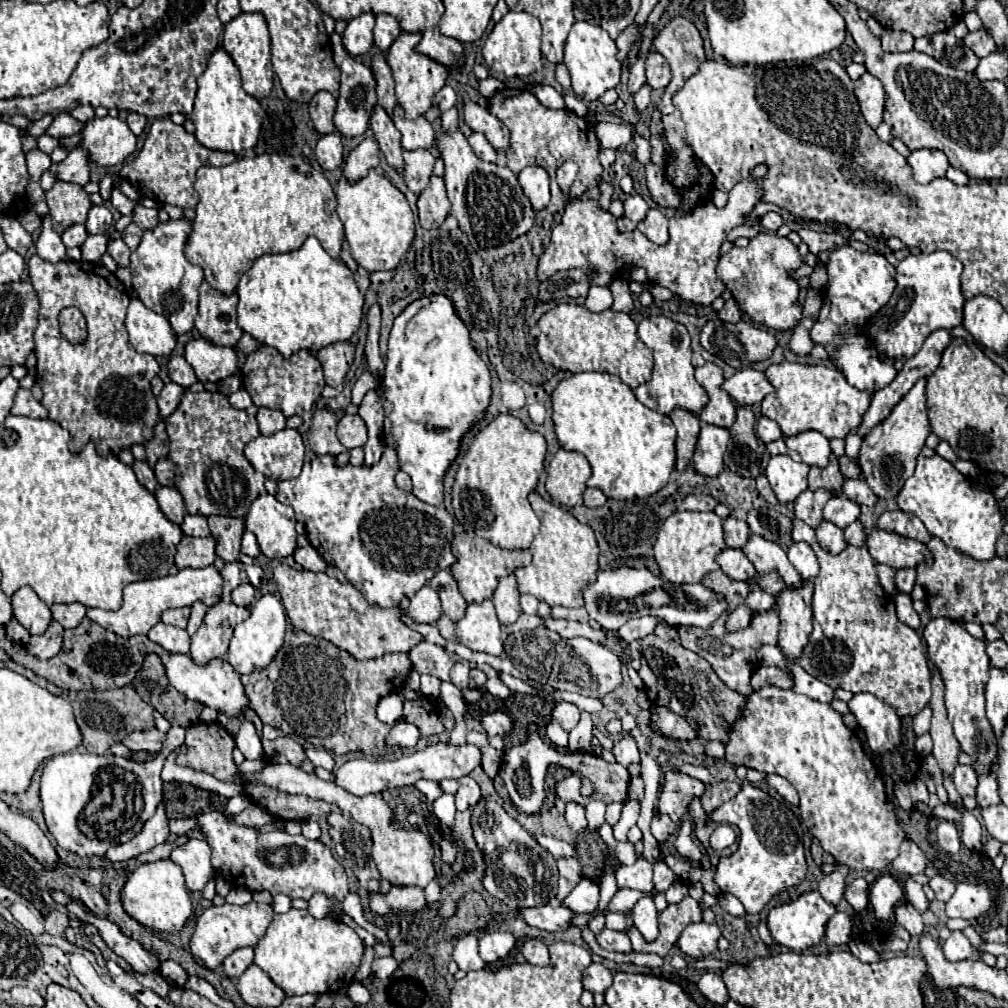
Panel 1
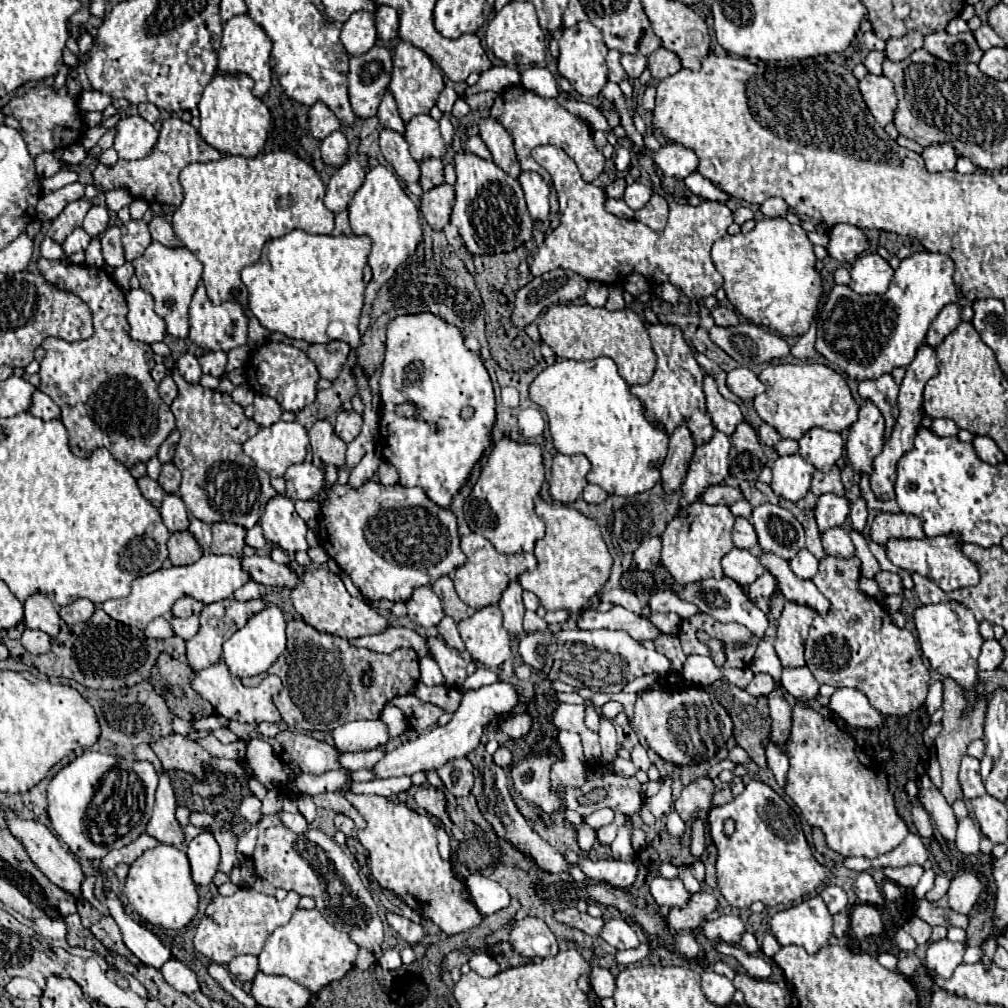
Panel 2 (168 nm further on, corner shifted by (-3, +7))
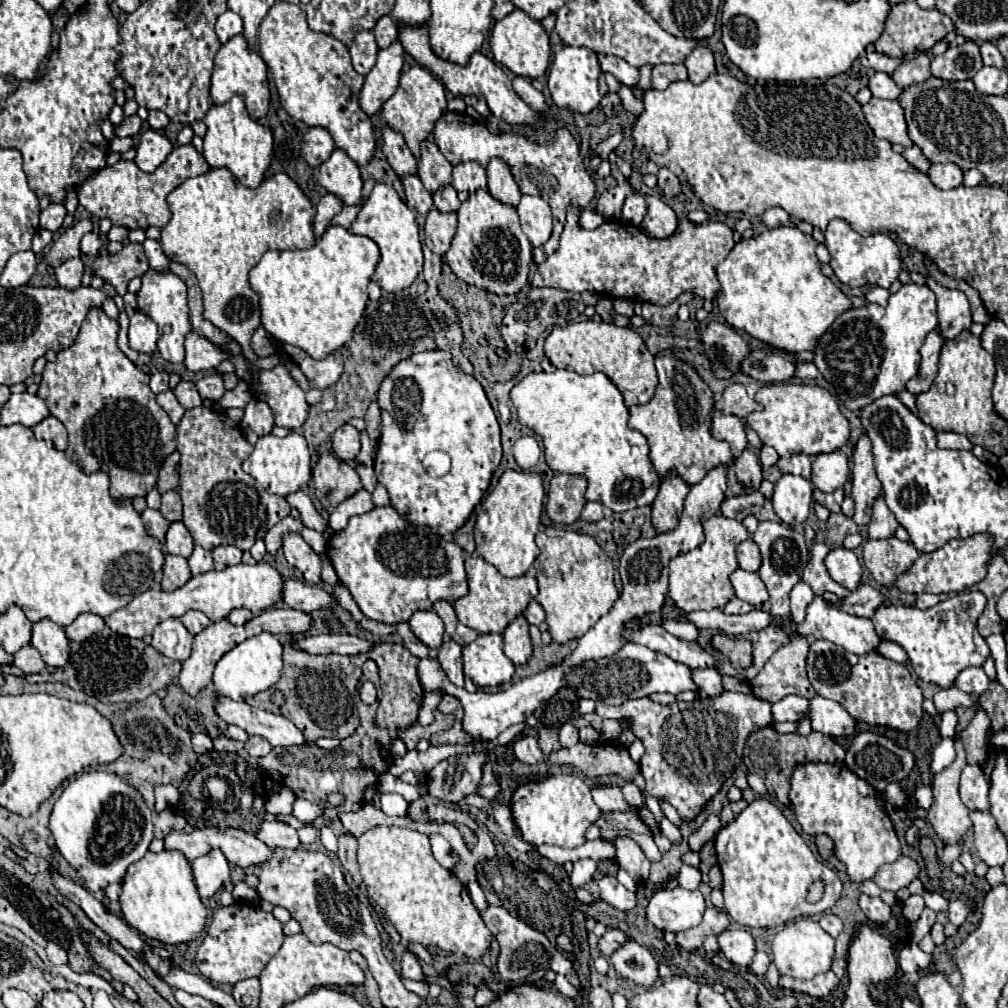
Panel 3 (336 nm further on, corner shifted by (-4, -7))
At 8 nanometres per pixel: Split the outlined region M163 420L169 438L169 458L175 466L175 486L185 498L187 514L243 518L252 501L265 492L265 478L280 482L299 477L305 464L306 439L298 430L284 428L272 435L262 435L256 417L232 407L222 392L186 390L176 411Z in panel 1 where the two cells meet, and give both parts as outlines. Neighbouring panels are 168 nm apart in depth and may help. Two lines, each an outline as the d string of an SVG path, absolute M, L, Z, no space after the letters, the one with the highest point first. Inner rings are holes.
M186 390L176 411L163 420L169 438L169 458L175 466L175 486L185 498L187 514L204 515L206 518L209 515L245 517L252 501L265 492L264 475L256 471L244 456L247 443L260 436L256 417L232 407L228 396L222 392Z
M284 428L272 435L260 434L256 439L251 439L244 448L244 456L256 471L264 475L264 478L280 482L300 476L305 464L305 447L306 439L298 430Z

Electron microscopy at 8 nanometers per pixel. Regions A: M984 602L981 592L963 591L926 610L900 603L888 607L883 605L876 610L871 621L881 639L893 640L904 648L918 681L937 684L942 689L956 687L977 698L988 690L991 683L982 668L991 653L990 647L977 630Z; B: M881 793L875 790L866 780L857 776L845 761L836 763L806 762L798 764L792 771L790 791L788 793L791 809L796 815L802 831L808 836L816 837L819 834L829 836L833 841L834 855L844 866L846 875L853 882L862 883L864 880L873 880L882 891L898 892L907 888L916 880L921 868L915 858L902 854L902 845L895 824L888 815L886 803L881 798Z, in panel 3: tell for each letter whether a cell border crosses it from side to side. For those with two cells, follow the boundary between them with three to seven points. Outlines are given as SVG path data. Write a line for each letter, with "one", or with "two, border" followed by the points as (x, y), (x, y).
A: two, border (981, 666), (969, 666), (963, 669), (955, 677), (955, 686)
B: two, border (902, 855), (893, 861), (884, 863), (872, 875), (872, 878)

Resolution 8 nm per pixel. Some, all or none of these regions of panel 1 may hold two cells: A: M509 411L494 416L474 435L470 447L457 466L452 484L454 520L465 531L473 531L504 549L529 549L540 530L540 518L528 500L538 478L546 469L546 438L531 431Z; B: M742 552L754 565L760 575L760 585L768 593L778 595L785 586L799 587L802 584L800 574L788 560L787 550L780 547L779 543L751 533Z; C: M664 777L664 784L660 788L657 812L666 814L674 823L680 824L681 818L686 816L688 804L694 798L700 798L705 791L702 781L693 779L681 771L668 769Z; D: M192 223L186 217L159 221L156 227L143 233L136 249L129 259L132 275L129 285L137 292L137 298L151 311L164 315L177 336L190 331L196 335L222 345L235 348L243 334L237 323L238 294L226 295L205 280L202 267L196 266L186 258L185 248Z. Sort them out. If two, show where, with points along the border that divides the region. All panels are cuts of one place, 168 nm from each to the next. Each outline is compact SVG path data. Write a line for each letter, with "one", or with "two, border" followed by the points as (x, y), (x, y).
A: one
B: two, border (760, 575), (774, 569), (785, 585)
C: one
D: two, border (204, 279), (198, 288), (198, 308), (193, 324), (195, 330)

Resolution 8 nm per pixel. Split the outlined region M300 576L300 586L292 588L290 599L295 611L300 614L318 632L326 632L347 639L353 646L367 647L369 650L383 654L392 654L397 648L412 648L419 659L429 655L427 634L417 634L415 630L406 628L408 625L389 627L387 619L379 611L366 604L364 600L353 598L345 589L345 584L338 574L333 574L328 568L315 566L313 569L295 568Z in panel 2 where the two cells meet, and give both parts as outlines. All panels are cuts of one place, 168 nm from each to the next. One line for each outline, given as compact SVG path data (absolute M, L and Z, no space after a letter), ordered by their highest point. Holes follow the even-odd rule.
M318 566L309 570L305 567L297 567L295 571L300 576L301 583L300 586L291 589L290 599L295 606L295 611L300 614L303 621L318 632L340 636L348 641L386 631L387 619L379 611L366 604L364 600L353 598L345 589L345 584L338 574L333 574L328 568Z
M408 625L387 627L386 631L375 635L361 636L358 639L349 639L353 646L367 647L369 650L383 654L392 654L397 648L412 648L419 659L429 655L427 634L417 634L415 630L406 628Z

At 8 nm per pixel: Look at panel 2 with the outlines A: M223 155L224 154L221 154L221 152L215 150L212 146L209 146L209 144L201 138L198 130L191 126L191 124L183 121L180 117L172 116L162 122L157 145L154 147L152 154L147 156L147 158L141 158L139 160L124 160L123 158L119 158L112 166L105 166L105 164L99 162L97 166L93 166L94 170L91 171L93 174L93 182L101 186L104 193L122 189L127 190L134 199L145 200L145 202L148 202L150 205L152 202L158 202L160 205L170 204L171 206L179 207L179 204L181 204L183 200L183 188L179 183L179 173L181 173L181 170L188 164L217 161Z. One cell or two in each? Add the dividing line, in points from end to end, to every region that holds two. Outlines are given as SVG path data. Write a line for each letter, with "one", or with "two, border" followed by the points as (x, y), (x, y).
A: one

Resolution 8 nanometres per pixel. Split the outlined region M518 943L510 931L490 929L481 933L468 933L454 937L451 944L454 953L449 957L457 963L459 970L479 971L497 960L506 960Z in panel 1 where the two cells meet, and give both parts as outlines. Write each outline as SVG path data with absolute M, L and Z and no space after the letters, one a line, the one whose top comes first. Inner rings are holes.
M481 931L479 936L479 955L490 965L497 960L506 960L506 956L510 957L511 950L514 949L518 941L510 931Z
M468 933L462 937L454 937L452 946L454 946L454 953L449 957L457 963L459 970L464 972L479 971L488 967L488 964L479 955L478 933Z

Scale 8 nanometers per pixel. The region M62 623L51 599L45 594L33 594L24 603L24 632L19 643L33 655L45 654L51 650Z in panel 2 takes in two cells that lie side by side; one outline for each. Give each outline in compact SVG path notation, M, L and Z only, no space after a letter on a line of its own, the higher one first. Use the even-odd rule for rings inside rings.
M33 594L24 603L24 627L41 630L55 639L62 626L56 607L45 594Z
M24 627L24 632L18 639L26 652L33 655L45 654L52 648L53 639L41 630L33 630L31 628Z

